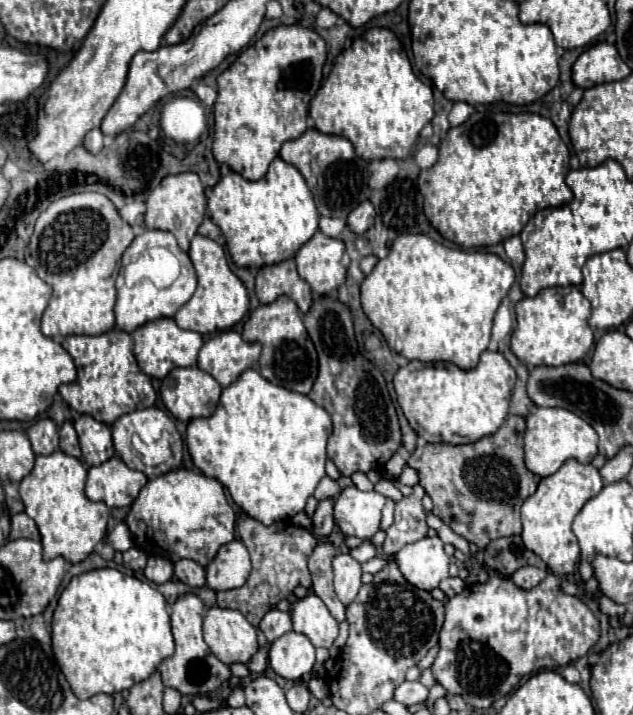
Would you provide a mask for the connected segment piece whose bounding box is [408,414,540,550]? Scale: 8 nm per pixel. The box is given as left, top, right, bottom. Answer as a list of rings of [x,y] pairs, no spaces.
[[[510,414],[496,434],[472,444],[418,446],[408,464],[416,468],[420,486],[434,502],[434,514],[456,534],[484,550],[492,540],[522,532],[520,506],[536,490],[540,478],[524,464],[526,418]]]

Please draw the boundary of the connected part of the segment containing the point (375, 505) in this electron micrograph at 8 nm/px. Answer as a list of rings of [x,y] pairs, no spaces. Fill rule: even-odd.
[[[356,486],[344,488],[334,500],[336,526],[360,540],[372,538],[380,528],[380,512],[386,498],[378,492],[362,492]]]

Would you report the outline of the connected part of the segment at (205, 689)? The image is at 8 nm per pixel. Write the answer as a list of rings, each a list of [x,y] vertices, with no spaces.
[[[182,594],[172,604],[170,622],[172,622],[172,636],[176,642],[176,650],[172,656],[162,660],[158,670],[162,672],[164,686],[176,688],[186,696],[198,696],[198,694],[210,694],[216,688],[220,688],[222,682],[226,682],[232,674],[226,664],[222,664],[206,646],[202,638],[202,618],[204,618],[206,606],[196,594]]]

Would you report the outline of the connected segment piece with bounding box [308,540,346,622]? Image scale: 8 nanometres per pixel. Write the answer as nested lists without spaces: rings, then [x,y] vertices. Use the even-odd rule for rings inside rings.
[[[318,540],[316,548],[310,556],[308,568],[310,568],[312,580],[314,580],[312,592],[316,596],[320,596],[324,600],[324,604],[328,606],[328,610],[332,612],[332,616],[338,622],[342,622],[346,618],[346,614],[344,614],[346,606],[336,598],[334,588],[332,588],[332,558],[334,556],[336,556],[334,544],[330,540]]]

